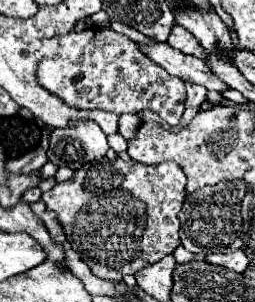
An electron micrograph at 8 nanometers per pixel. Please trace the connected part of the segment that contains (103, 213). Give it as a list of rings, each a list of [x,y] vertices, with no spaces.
[[[116,157],[114,161],[92,161],[84,163],[72,179],[64,183],[56,183],[54,189],[42,193],[42,201],[50,211],[56,211],[58,221],[62,223],[68,241],[74,251],[88,263],[96,277],[104,277],[112,283],[122,281],[124,275],[136,273],[142,267],[156,263],[158,259],[170,255],[180,245],[180,221],[176,213],[182,207],[186,189],[186,175],[174,161],[164,161],[158,165],[142,165],[138,161],[122,161]]]

